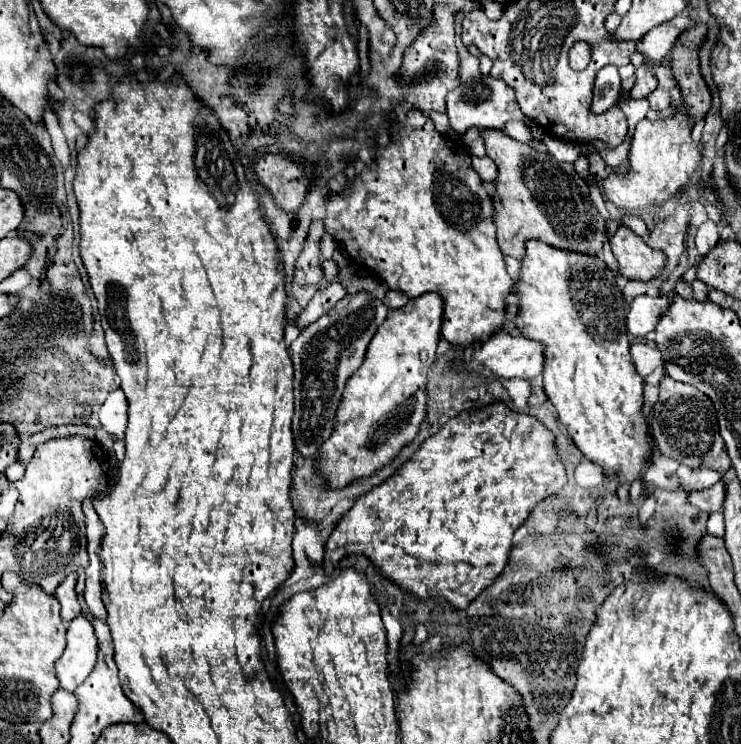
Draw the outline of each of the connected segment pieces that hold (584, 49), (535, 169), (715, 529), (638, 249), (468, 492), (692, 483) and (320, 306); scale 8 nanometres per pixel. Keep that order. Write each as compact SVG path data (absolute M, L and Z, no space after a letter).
M575 43L571 47L571 53L569 53L569 61L571 61L571 67L575 71L583 71L587 65L589 65L589 59L591 59L591 49L587 43Z
M483 129L487 157L497 165L495 179L495 227L503 255L523 259L525 241L539 239L559 249L601 253L605 241L605 219L595 209L589 187L575 173L571 163L557 161L551 153L539 153L533 147L519 143L499 129Z
M713 513L707 521L707 531L715 537L723 537L723 531L725 531L725 525L723 525L723 515L721 513Z
M619 227L611 239L613 255L619 265L619 275L627 279L649 281L665 267L665 255L651 249L639 235L627 227Z
M503 401L493 403L493 405L485 405L485 407L473 407L469 411L459 413L457 417L449 419L439 433L431 435L417 451L415 455L403 463L395 475L391 475L385 483L373 487L373 491L369 491L367 495L359 497L357 503L341 517L341 521L337 523L335 531L331 533L331 537L325 543L325 557L323 557L323 567L325 573L331 575L331 571L339 565L339 561L345 555L367 555L371 559L371 563L383 571L383 575L387 575L391 581L395 581L401 589L411 591L413 595L417 595L419 599L429 599L429 597L441 597L439 591L445 591L445 601L453 607L453 609L465 609L481 591L485 591L489 585L495 583L495 579L503 573L507 561L509 561L509 553L513 549L513 533L525 523L525 519L529 517L531 509L541 503L543 499L547 499L553 493L559 493L567 483L567 473L565 473L565 465L561 463L559 457L559 449L555 445L555 435L533 415L525 413L517 413L509 409Z
M679 465L677 477L685 491L697 491L697 489L709 489L715 481L721 479L721 473L711 469L689 469L685 465Z
M331 281L329 285L321 287L315 297L309 301L309 305L303 309L303 313L299 315L297 319L297 327L303 329L307 327L309 323L317 321L321 315L325 315L339 299L343 299L347 295L347 289L343 287L343 283L339 281Z

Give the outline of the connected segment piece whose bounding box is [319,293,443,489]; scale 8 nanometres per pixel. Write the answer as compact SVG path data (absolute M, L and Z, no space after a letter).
M423 293L421 297L411 299L405 307L389 311L387 319L381 323L379 331L373 335L369 343L365 363L347 381L343 403L339 405L335 417L337 425L333 429L333 435L319 449L319 473L325 475L327 487L341 489L353 479L371 475L373 471L395 459L401 447L407 445L417 435L419 425L425 419L425 409L427 409L425 383L429 369L437 361L441 321L443 321L443 299L439 293Z

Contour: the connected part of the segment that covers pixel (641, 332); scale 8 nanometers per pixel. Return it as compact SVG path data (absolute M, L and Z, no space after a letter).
M665 295L635 297L629 303L627 333L633 337L647 337L651 331L655 331L655 325L659 323L659 317L667 311L667 307L669 299Z

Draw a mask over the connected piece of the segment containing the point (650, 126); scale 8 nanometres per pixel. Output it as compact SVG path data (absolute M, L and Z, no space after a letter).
M679 103L667 119L639 121L635 127L633 143L631 143L631 151L629 151L629 169L631 171L627 175L613 173L604 180L590 174L589 181L597 187L603 187L605 197L627 213L637 213L643 209L657 207L659 203L671 199L681 187L685 187L689 183L689 179L693 177L693 173L701 161L703 143L693 141L691 127L693 127L693 121L683 103Z

